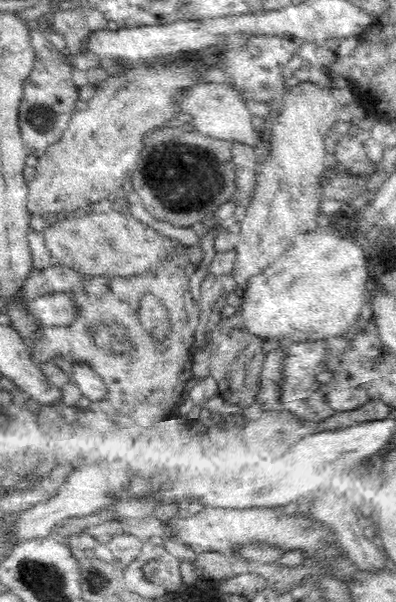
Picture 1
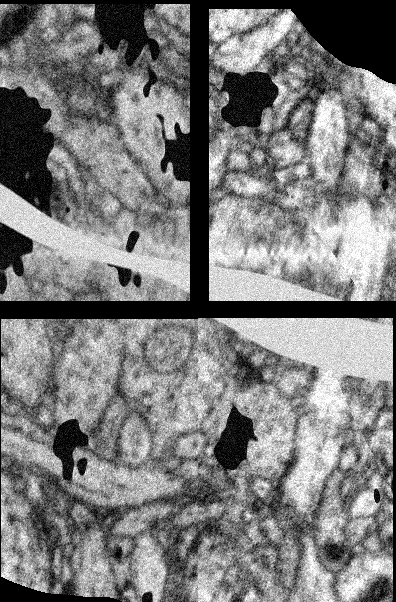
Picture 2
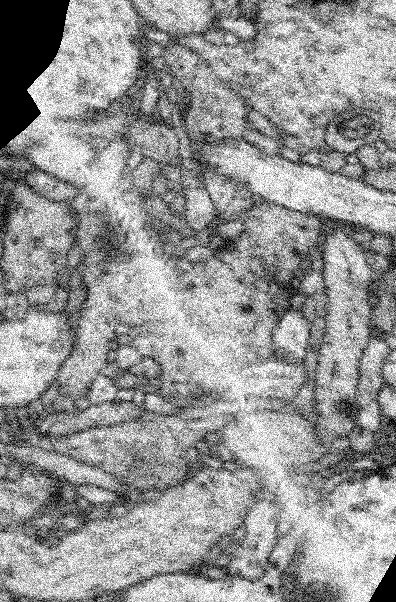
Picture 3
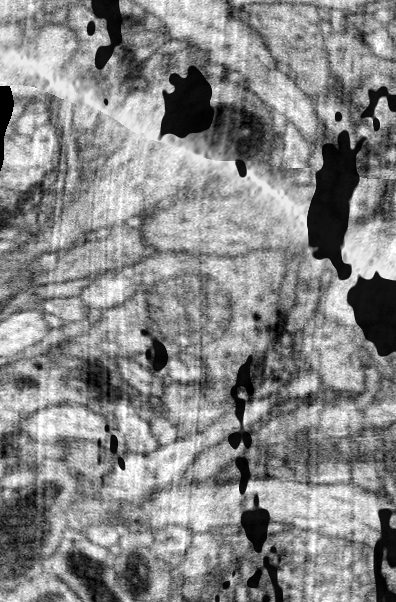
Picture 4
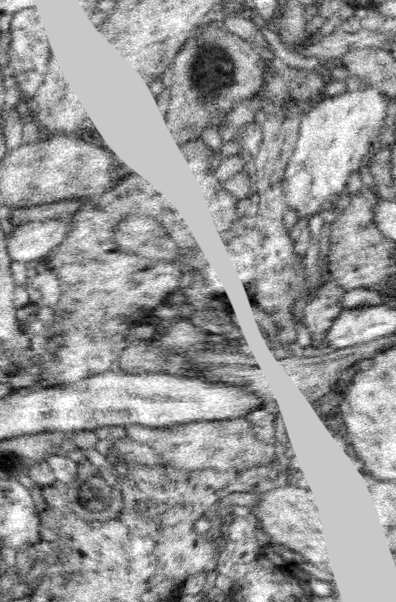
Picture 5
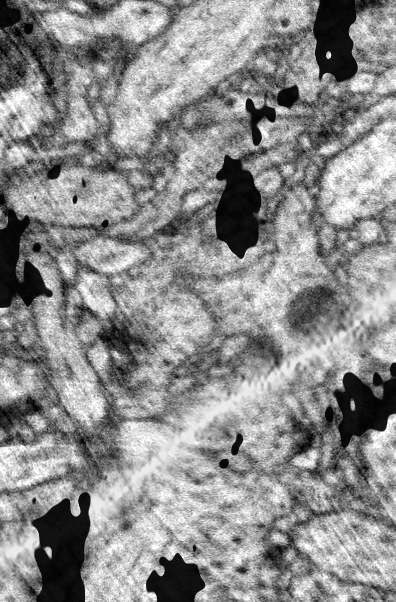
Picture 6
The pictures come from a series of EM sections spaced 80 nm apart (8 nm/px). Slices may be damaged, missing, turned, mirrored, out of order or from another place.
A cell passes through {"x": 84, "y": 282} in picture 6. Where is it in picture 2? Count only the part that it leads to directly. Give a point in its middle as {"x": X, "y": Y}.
{"x": 195, "y": 445}

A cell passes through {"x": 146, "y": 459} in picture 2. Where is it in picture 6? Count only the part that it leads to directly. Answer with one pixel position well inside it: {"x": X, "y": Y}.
{"x": 105, "y": 256}

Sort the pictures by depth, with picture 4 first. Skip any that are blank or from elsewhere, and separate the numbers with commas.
4, 1, 2, 5, 3, 6

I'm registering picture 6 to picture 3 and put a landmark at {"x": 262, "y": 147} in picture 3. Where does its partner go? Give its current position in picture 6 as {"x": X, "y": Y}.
{"x": 208, "y": 446}

